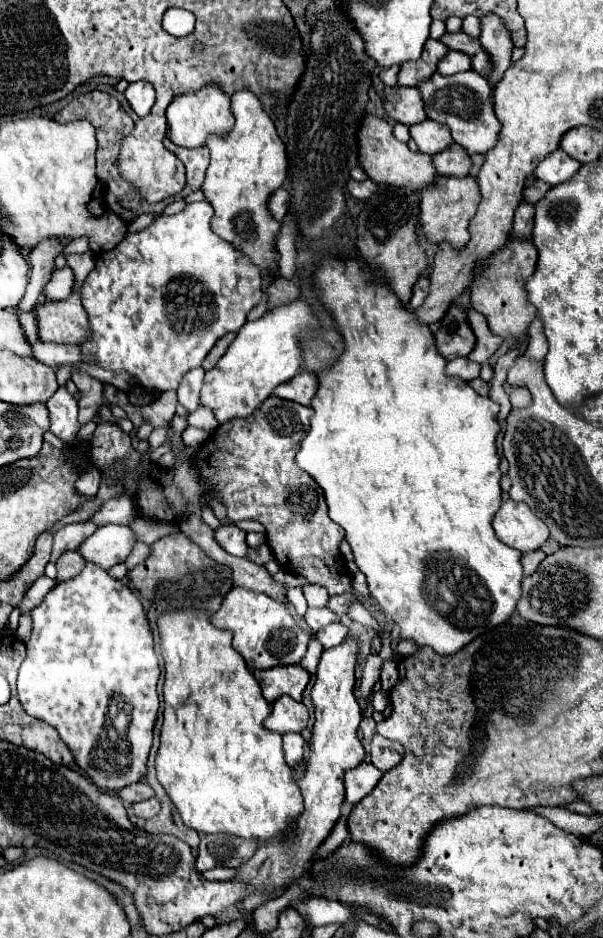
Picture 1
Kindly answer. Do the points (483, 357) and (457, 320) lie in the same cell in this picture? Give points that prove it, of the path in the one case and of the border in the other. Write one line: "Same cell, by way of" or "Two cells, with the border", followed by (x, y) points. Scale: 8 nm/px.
Two cells, with the border (467, 308), (469, 326), (473, 329), (473, 334), (475, 334), (476, 338), (475, 348), (473, 348), (469, 357)

